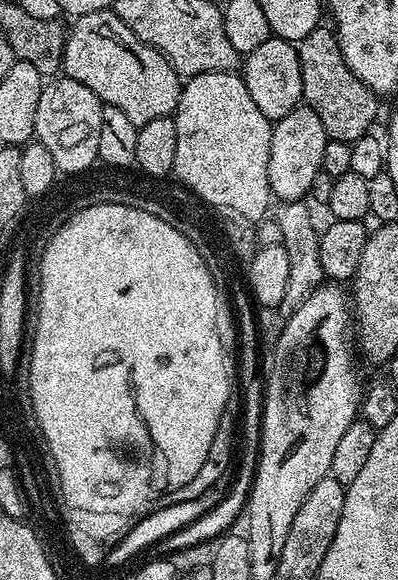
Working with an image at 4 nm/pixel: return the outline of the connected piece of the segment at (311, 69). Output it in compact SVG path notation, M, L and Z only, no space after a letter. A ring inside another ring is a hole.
M321 25L306 33L296 48L302 65L303 102L318 113L318 121L322 121L322 129L329 139L352 143L373 130L378 96L352 72L350 65L346 65L335 30L327 26Z

